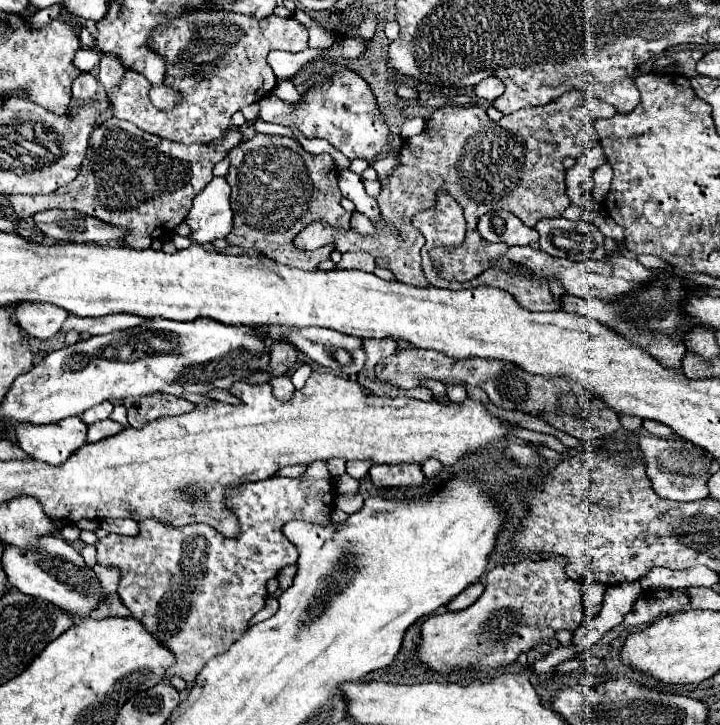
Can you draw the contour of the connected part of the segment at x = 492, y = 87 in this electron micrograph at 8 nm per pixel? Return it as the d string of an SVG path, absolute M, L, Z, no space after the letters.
M487 77L479 85L475 85L475 95L485 101L495 101L505 91L505 85L499 77Z

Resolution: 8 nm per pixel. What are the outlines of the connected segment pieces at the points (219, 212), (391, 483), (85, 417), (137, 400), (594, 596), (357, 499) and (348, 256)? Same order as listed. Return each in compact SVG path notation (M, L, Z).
M215 177L195 199L185 219L195 243L209 243L215 237L227 237L233 227L229 205L229 185L225 177Z
M373 465L369 477L381 489L395 487L421 487L425 475L419 465Z
M103 401L103 403L99 403L99 405L95 405L95 407L87 409L87 411L83 411L83 413L79 415L79 419L81 419L83 423L91 425L91 423L95 423L95 421L109 419L111 411L113 411L113 403L111 403L111 401Z
M153 393L147 397L125 397L123 405L127 409L127 419L131 427L143 427L153 419L165 415L181 415L195 409L193 403L179 397L171 397L167 393Z
M585 583L583 585L583 605L585 605L585 621L591 621L593 617L599 615L599 609L603 605L603 595L605 595L605 585L601 583Z
M337 495L335 505L347 515L351 515L355 513L355 509L359 509L359 505L363 505L363 501L361 501L361 495Z
M349 251L349 253L343 253L343 259L337 263L337 269L373 271L375 269L375 259L365 251Z

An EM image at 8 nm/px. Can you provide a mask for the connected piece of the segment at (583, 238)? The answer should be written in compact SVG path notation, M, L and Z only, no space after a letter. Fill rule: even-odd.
M555 217L541 219L535 231L539 233L539 249L551 257L571 261L597 261L605 257L605 237L593 223Z

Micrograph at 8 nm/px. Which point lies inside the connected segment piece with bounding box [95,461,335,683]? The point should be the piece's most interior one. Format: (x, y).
(191, 587)

